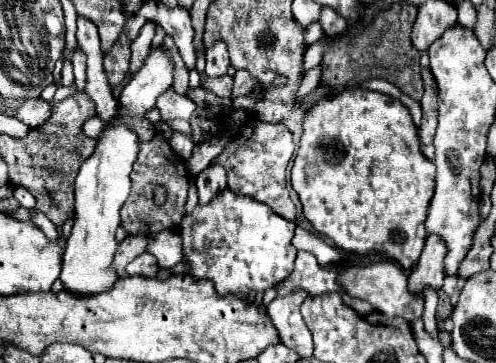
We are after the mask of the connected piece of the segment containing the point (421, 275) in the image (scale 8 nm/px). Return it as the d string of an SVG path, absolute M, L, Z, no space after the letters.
M428 235L422 257L416 269L412 269L412 273L408 275L412 293L424 293L426 287L434 289L436 293L440 291L444 283L444 271L442 271L444 255L446 255L444 241L438 235Z

